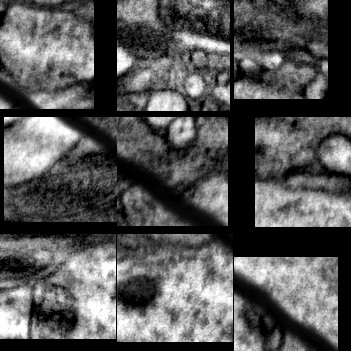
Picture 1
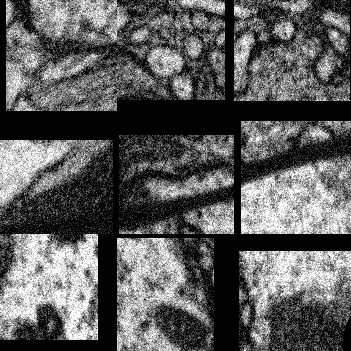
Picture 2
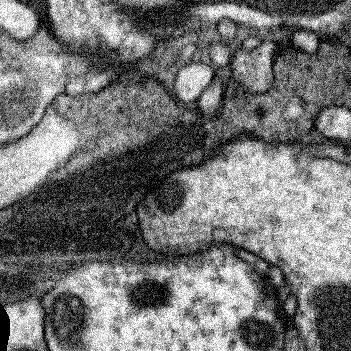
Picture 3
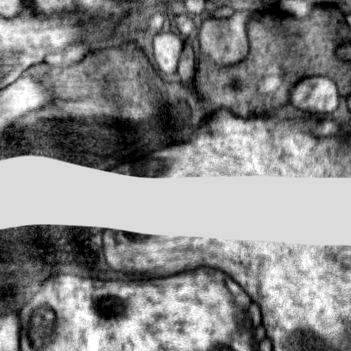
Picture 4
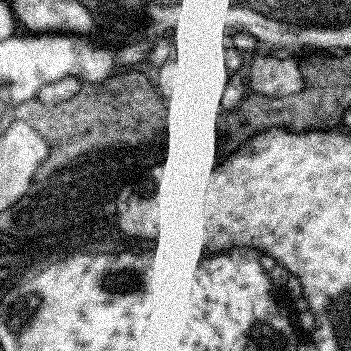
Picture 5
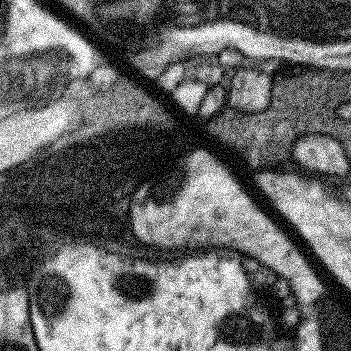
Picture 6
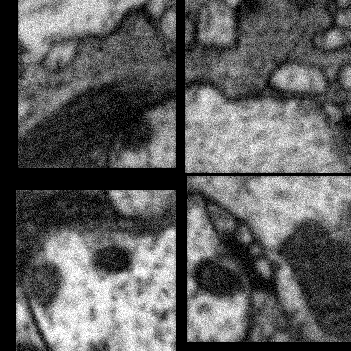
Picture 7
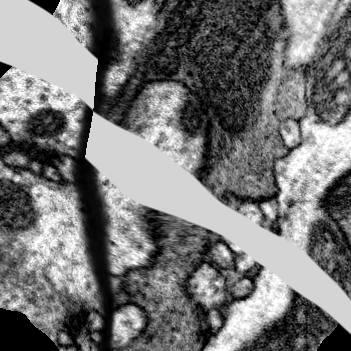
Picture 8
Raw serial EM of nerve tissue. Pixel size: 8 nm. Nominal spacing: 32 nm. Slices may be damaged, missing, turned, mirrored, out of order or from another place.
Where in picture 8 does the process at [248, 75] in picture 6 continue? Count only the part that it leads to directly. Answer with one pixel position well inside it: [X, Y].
[205, 288]

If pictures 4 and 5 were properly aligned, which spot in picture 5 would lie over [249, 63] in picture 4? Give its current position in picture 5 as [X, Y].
[305, 94]

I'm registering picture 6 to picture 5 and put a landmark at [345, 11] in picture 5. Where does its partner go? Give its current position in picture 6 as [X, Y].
[334, 28]

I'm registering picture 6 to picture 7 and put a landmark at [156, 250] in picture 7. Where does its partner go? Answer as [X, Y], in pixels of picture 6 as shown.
[176, 279]

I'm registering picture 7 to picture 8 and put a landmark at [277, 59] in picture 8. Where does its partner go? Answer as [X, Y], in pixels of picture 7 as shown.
[23, 123]

